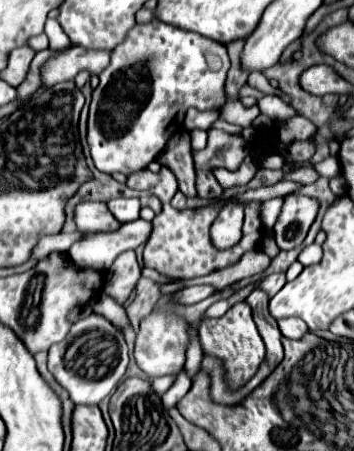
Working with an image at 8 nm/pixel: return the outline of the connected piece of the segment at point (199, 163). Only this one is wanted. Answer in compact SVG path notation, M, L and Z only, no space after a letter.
M211 129L207 147L201 151L193 151L193 161L197 171L197 197L207 201L217 199L223 189L213 177L213 169L225 167L229 171L235 171L247 153L249 153L249 143L245 139L229 135L225 131Z

